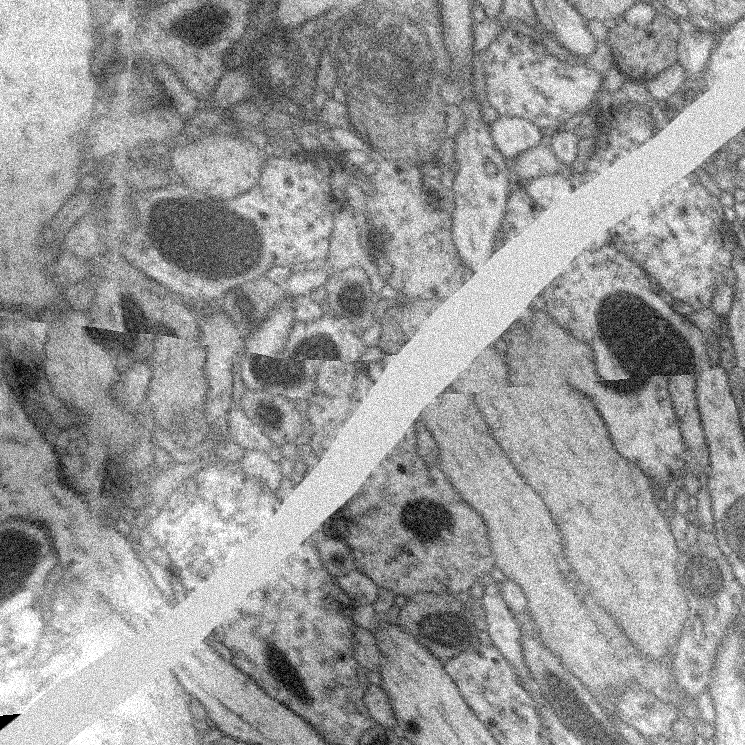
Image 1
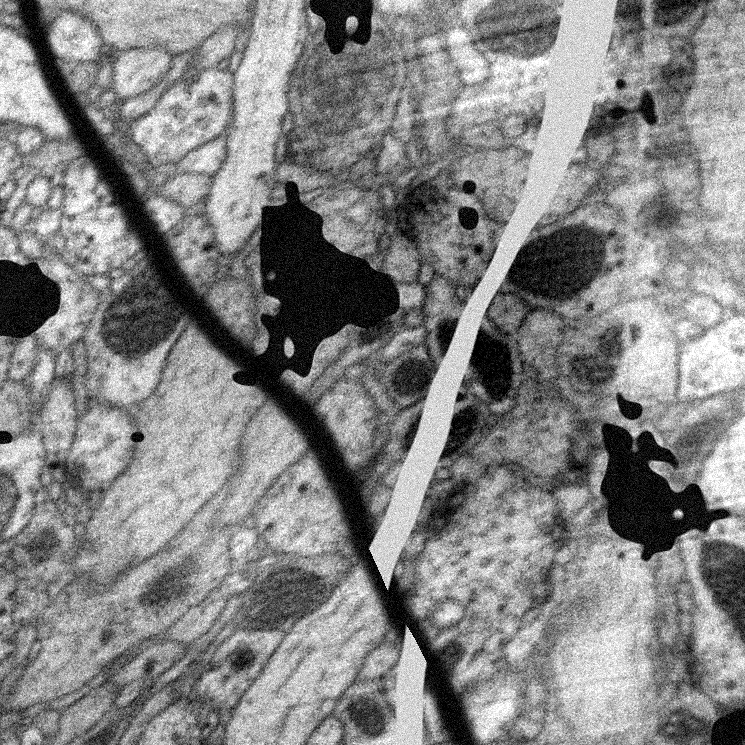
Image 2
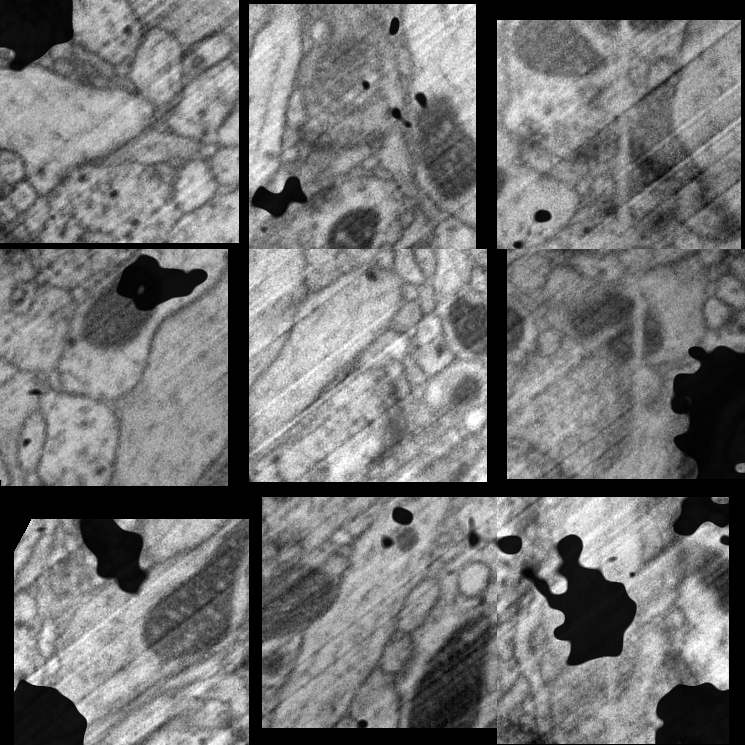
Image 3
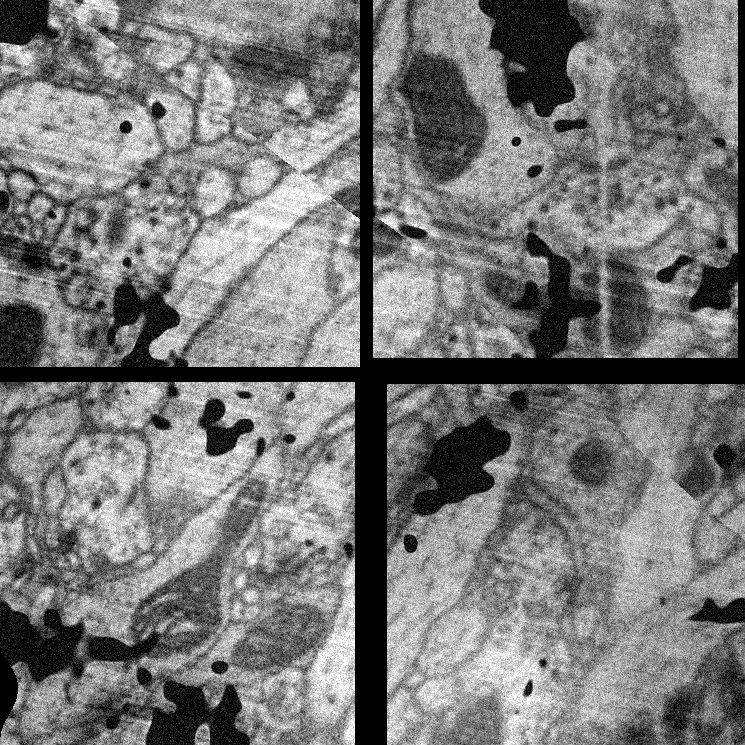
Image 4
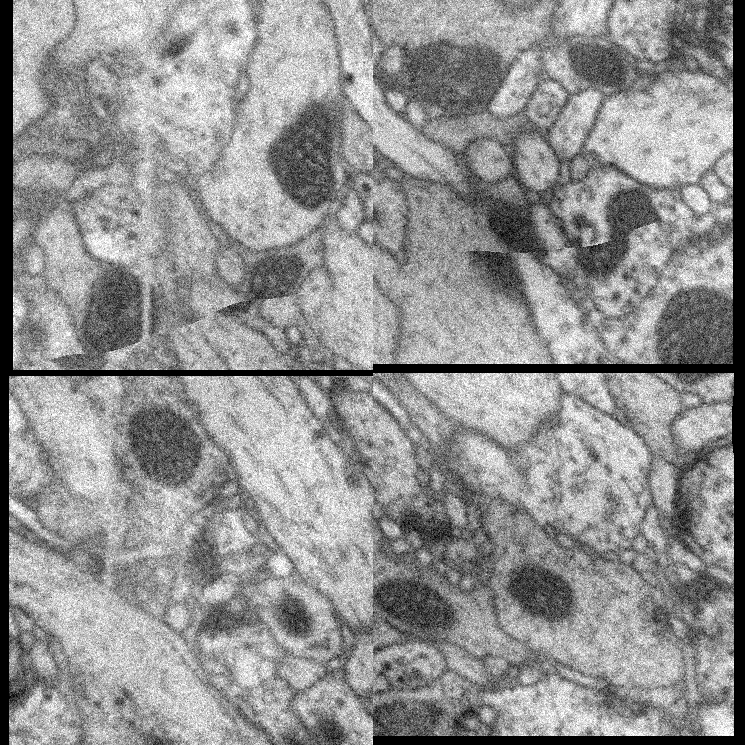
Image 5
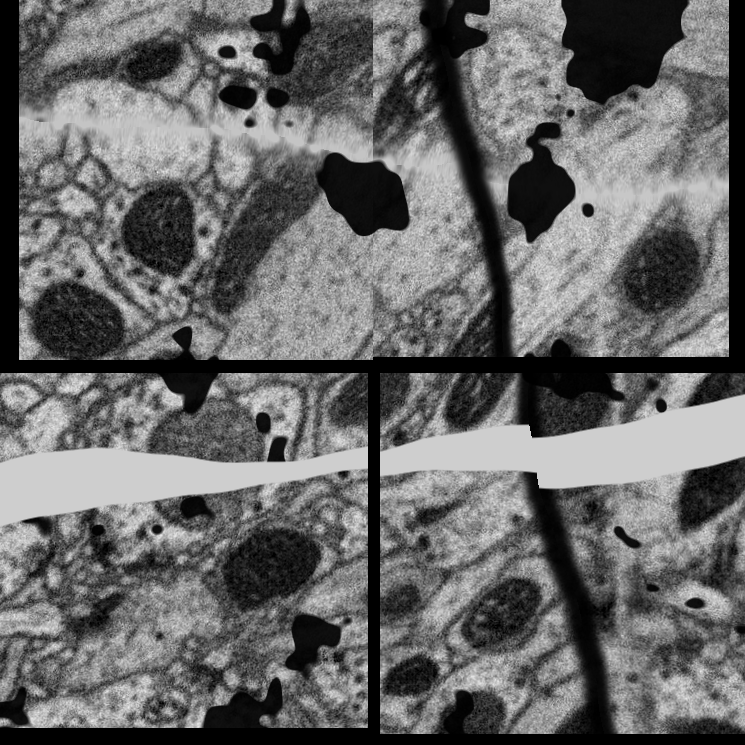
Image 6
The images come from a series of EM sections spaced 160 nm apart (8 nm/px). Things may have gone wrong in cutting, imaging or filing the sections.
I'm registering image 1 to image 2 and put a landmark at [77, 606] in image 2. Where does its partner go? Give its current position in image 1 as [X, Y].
[664, 635]

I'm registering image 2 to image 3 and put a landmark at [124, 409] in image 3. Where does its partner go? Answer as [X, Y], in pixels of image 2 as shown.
[156, 403]

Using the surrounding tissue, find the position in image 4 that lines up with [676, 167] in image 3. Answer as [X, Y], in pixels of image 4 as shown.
[656, 119]

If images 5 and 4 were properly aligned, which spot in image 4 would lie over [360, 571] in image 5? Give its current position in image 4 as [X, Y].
[407, 588]

